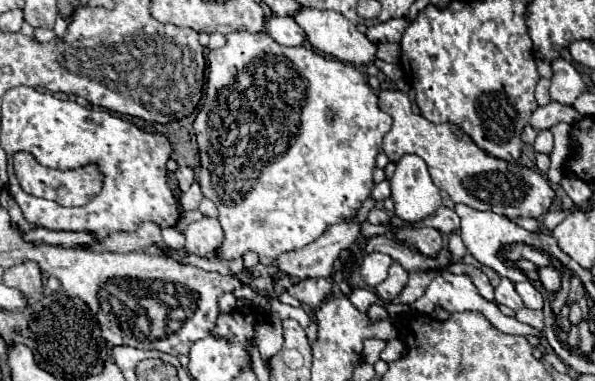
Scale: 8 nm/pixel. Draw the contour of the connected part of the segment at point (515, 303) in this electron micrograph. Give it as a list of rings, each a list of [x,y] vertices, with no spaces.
[[[500,278],[500,284],[496,288],[496,302],[512,308],[514,312],[524,306],[522,304],[522,298],[518,296],[518,292],[514,290],[514,284],[508,278]]]

